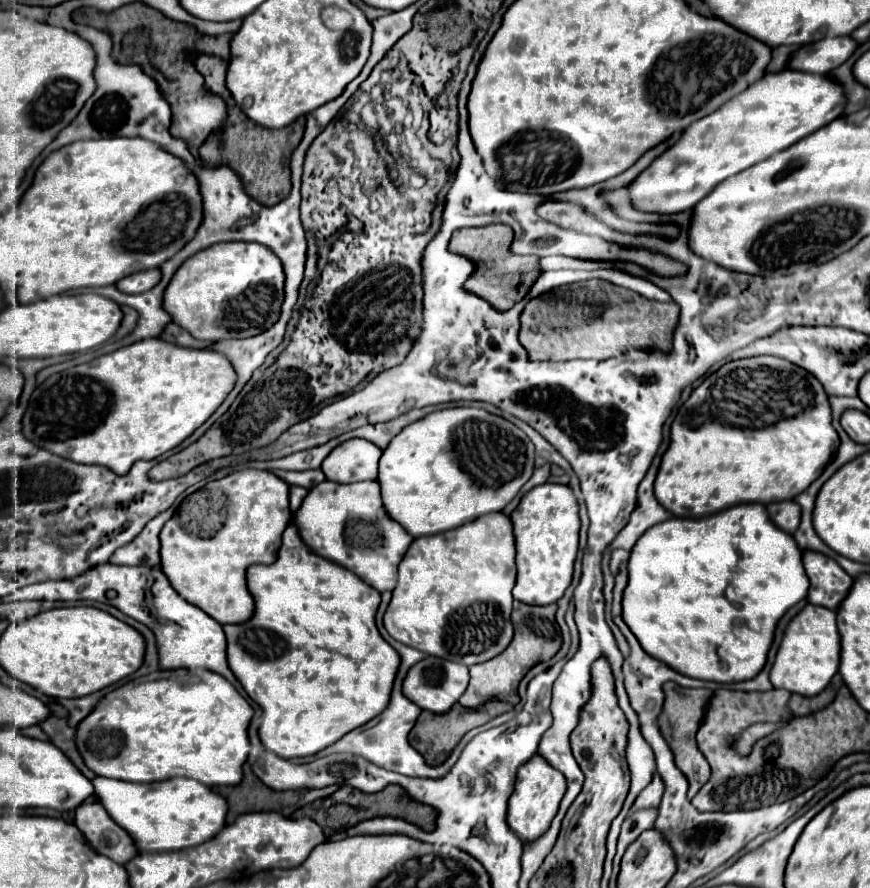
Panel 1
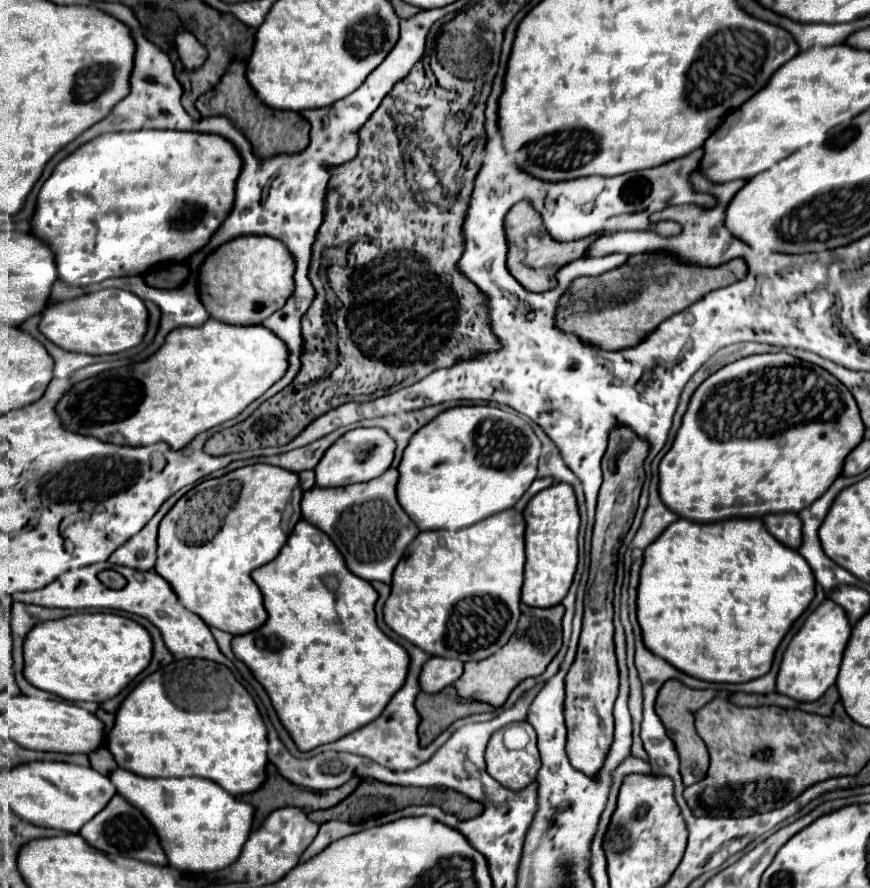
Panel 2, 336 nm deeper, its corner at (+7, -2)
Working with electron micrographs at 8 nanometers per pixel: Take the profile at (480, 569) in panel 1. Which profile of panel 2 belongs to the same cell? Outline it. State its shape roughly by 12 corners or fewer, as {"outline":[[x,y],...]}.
{"outline":[[524,516],[420,532],[386,624],[462,662],[520,618]]}

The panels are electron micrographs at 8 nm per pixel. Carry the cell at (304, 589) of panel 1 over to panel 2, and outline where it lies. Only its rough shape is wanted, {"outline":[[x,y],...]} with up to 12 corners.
{"outline":[[306,520],[234,654],[298,750],[376,720],[410,656]]}

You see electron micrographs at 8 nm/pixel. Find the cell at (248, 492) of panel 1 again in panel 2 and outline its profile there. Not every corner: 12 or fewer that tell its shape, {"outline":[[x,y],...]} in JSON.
{"outline":[[244,466],[162,518],[154,570],[208,626],[254,632],[250,574],[302,518],[298,474]]}

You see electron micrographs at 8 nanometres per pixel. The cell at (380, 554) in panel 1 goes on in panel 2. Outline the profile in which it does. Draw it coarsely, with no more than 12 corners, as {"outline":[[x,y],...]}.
{"outline":[[398,470],[312,488],[302,518],[348,568],[390,584],[420,532],[398,504]]}

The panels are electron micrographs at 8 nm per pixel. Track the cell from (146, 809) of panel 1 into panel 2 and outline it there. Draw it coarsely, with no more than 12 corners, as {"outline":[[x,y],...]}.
{"outline":[[110,774],[174,868],[238,860],[254,806],[206,778]]}

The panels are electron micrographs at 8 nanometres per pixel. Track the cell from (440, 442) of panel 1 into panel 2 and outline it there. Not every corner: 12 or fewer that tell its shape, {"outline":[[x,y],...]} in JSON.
{"outline":[[496,406],[412,436],[398,498],[420,530],[512,508],[540,440]]}

